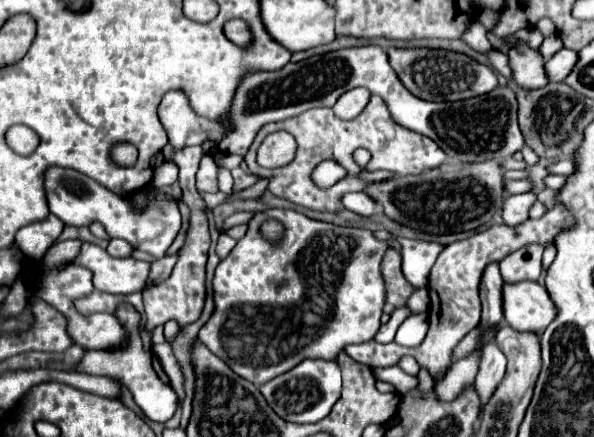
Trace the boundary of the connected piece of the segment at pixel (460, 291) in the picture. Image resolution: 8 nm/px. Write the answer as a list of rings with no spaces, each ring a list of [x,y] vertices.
[[[556,204],[546,216],[542,216],[540,220],[528,220],[516,228],[510,226],[490,226],[482,232],[476,232],[474,236],[466,238],[466,240],[458,240],[450,246],[446,246],[446,250],[438,256],[432,272],[430,272],[430,330],[428,336],[424,338],[424,342],[416,348],[404,348],[396,342],[390,344],[380,344],[380,342],[368,342],[368,344],[356,344],[356,346],[348,346],[346,352],[360,364],[366,364],[370,368],[380,368],[380,366],[396,366],[400,362],[402,356],[412,356],[416,358],[416,362],[426,368],[432,376],[434,382],[442,380],[444,374],[450,370],[452,366],[452,348],[458,346],[458,342],[478,326],[480,322],[480,280],[484,274],[484,268],[492,262],[502,262],[504,256],[528,246],[528,244],[552,244],[554,238],[572,228],[576,224],[574,216],[566,210],[564,204]]]

